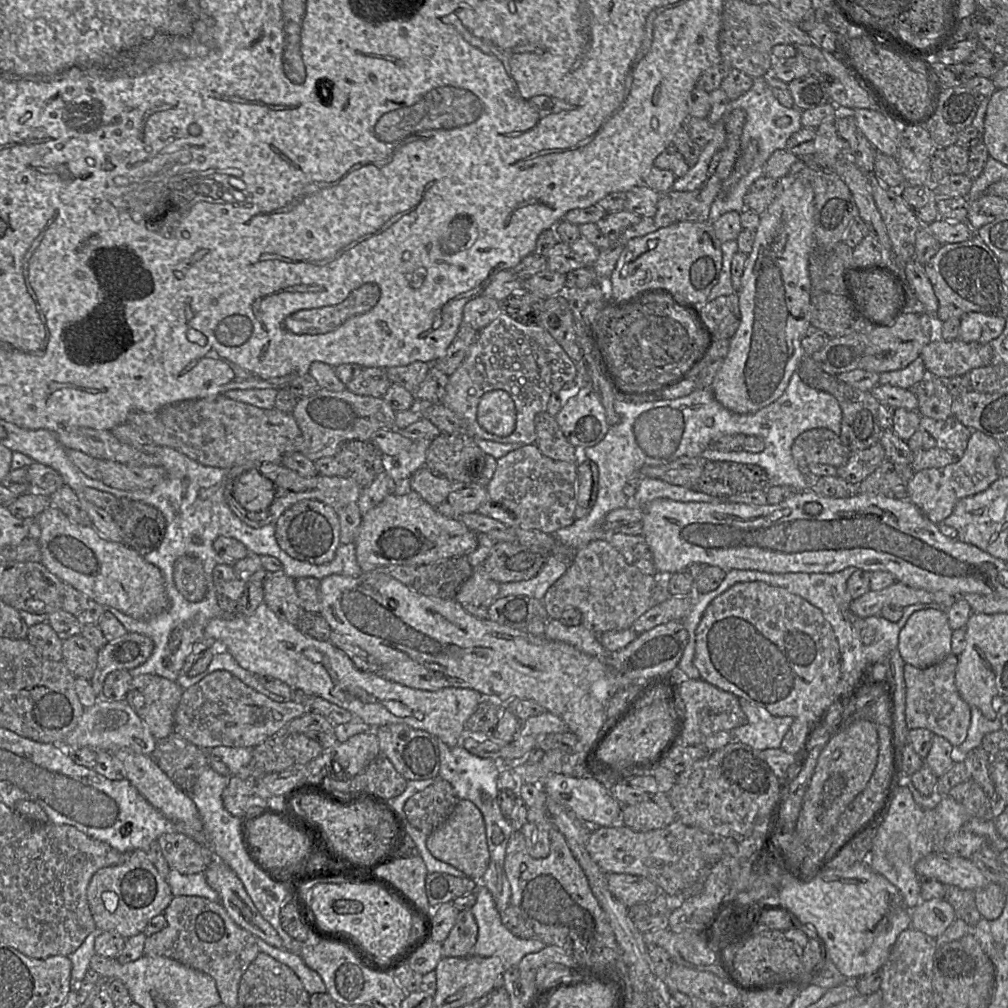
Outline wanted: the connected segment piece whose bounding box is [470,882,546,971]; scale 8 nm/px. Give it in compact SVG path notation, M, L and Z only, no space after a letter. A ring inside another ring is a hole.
M478 882L478 887L475 890L475 895L476 903L470 909L470 911L476 920L478 933L476 943L471 950L471 955L481 957L498 957L502 960L506 971L507 969L516 966L525 955L539 952L545 948L546 945L540 940L519 938L512 934L503 925L494 899L486 886L479 885Z

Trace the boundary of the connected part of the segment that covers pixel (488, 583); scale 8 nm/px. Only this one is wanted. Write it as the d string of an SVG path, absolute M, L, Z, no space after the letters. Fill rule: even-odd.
M475 569L457 591L454 599L460 604L488 606L498 596L499 585L499 583L485 575L482 570Z

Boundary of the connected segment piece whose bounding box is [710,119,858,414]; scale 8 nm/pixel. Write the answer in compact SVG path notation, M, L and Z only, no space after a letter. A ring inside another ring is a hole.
M825 119L816 128L813 155L803 158L807 160L806 167L785 177L785 189L760 214L753 248L748 254L741 288L737 292L740 325L729 340L727 356L710 387L717 401L730 411L754 413L776 401L806 356L801 339L810 326L814 296L824 293L826 261L834 247L843 242L845 233L858 214L850 189L832 171L834 163L840 158L843 158L842 140L837 133L835 119Z

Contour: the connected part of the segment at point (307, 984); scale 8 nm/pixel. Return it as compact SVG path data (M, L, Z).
M256 937L259 951L265 953L280 963L288 966L300 979L304 989L310 994L326 993L326 986L320 975L310 969L298 953L292 953L284 948L276 948Z

